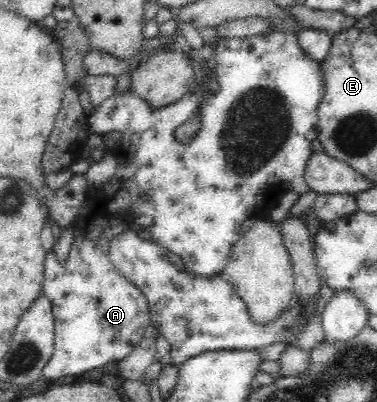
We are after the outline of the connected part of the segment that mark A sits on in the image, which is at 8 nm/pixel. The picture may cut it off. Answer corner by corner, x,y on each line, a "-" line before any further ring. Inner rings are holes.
263,31
261,34
249,36
239,39
225,39
217,42
215,47
216,55
216,77
218,79
220,89
213,96
211,92
208,93
208,98
202,100
200,80
198,80
198,86
194,92
184,95
181,99
178,99
175,103
160,107
153,108
151,103
145,102
141,96
131,92
131,89
125,91
119,91
117,89
110,93
110,96
101,103
101,105
90,113
89,125
90,132
95,134
107,134
112,131
117,131
123,138
116,146
114,151
115,156
119,159
117,165
117,174
113,177
111,183
105,186
103,190
91,192
88,195
89,204
84,213
73,221
73,230
75,230
75,239
73,239
73,246
61,263
55,262
52,257
49,257
47,263
45,263
45,273
43,273
43,295
50,301
52,305
52,312
55,322
55,341
54,341
54,353
47,365
43,368
41,374
40,384
46,384
50,386
51,383
56,383
58,380
67,380
69,377
75,377
75,375
81,375
86,371
90,371
97,367
100,367
108,361
122,360
126,355
129,355
131,351
135,350
135,347
139,345
139,341
147,327
150,326
150,311
145,299
145,296
131,283
127,281
125,277
117,271
117,268
110,263
109,257
107,257
107,247
112,237
115,237
122,230
132,229
135,230
138,227
146,227
151,235
154,237
153,241
159,244
159,246
177,254
183,261
185,269
199,274
199,276
212,276
216,273
222,272
226,266
228,255
233,249
236,241
247,233
251,226
255,223
255,220
267,220
270,218
269,211
273,205
287,192
295,192
302,196
304,193
310,191
309,185
305,180
305,169
310,163
311,157
314,155
312,151
313,141
317,137
317,127
319,122
318,105
325,95
325,83
324,73
321,69
320,62
313,61
307,54
302,52
302,49
298,44
298,36
293,31
-
194,112
199,112
203,126
200,133
194,138
189,145
182,145
176,141
175,131
177,128
189,119
189,116

